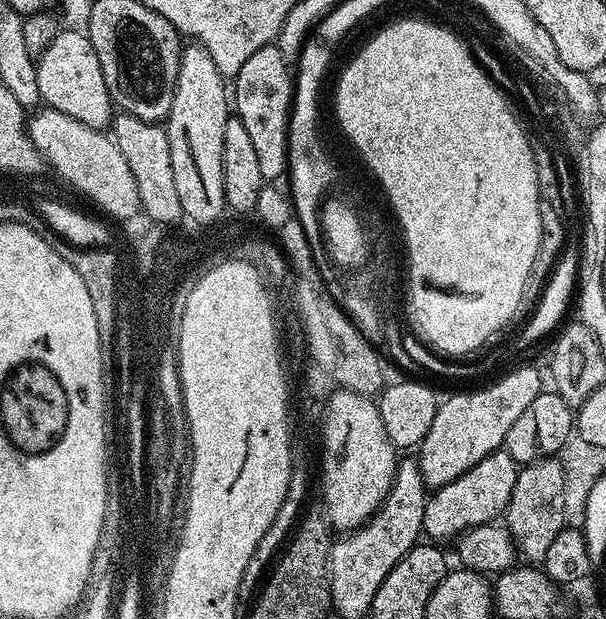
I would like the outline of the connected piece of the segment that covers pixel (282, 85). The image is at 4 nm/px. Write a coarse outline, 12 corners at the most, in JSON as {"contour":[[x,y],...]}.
{"contour":[[275,43],[234,78],[265,181],[288,171],[294,76]]}

